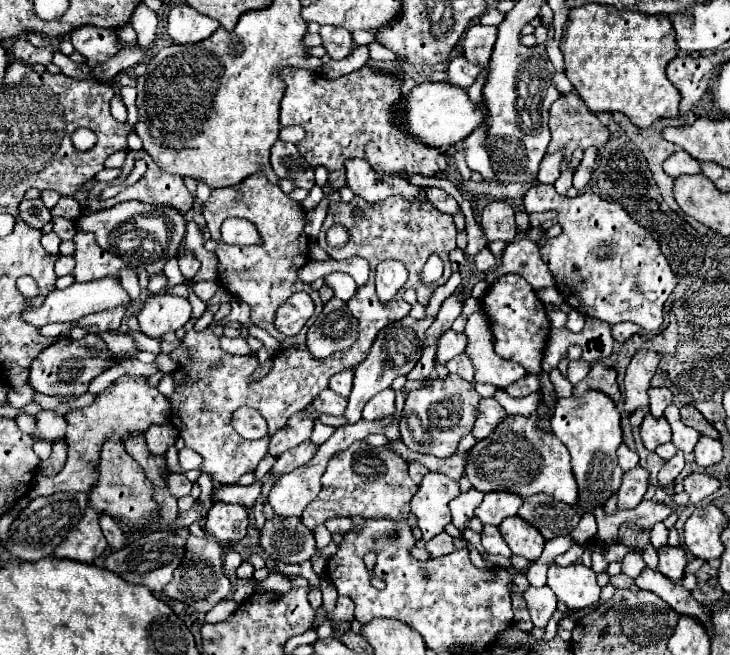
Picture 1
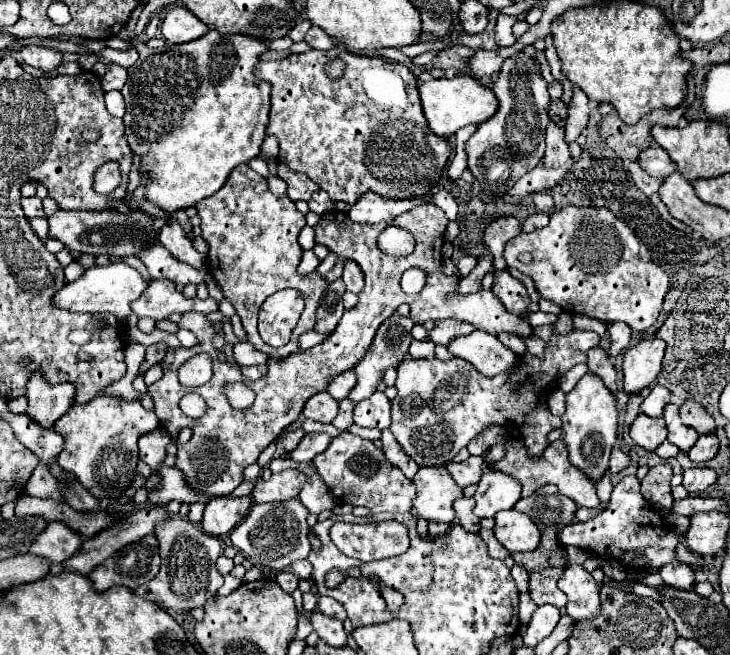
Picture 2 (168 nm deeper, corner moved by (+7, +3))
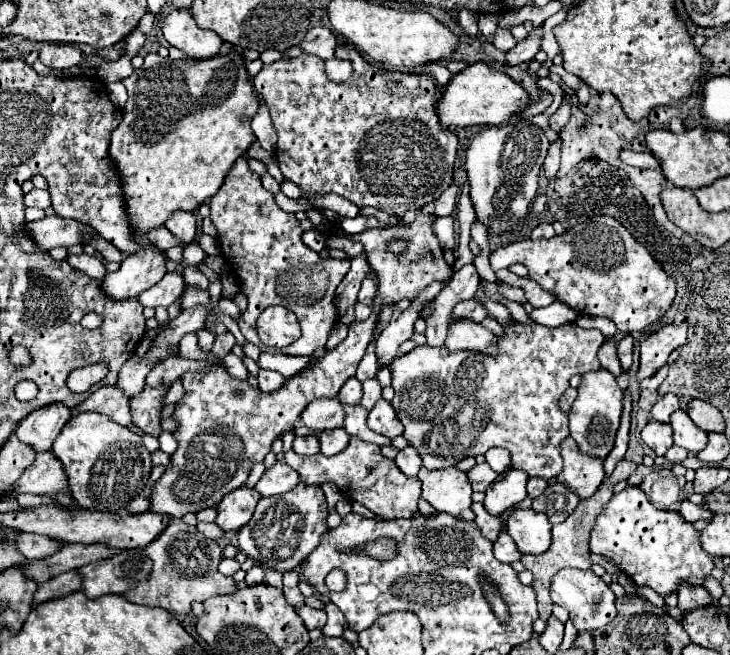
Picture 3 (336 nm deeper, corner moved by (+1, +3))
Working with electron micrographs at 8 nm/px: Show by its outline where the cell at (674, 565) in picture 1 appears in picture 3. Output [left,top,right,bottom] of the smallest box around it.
[677,585,711,611]

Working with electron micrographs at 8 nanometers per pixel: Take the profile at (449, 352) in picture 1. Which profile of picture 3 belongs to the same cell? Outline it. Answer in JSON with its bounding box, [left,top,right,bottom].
[451,299,487,323]

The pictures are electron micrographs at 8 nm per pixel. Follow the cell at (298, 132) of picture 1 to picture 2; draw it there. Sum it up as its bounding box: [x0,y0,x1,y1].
[261,135,279,159]

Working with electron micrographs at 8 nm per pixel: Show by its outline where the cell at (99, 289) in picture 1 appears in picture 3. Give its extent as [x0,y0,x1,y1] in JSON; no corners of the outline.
[101,245,167,301]

